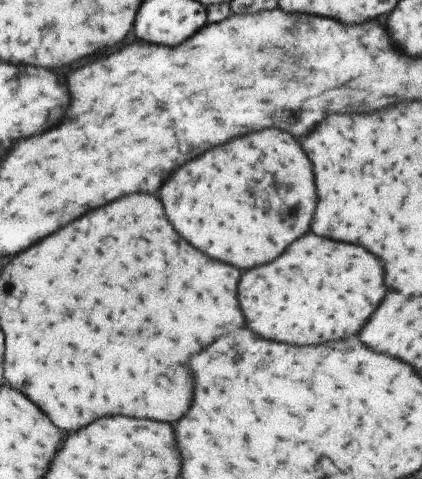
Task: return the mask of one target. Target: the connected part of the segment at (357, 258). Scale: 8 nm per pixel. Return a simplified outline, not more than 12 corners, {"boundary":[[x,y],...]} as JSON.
{"boundary":[[312,232],[244,272],[266,340],[360,334],[386,298],[368,250]]}

